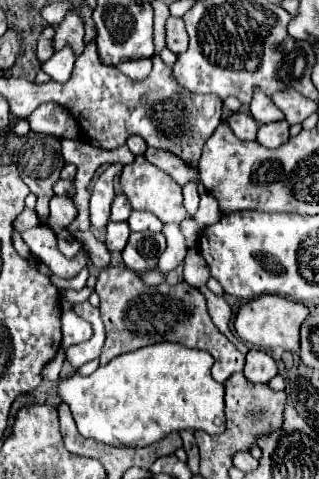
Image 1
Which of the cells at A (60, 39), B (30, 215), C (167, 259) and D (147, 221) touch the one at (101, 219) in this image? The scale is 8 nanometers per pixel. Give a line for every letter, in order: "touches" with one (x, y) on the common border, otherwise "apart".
A: apart
B: apart
C: apart
D: apart

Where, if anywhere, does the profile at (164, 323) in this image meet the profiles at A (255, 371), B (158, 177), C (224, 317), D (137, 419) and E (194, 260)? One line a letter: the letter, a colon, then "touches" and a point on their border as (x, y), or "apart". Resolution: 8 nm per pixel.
A: touches (244, 362)
B: apart
C: touches (211, 318)
D: touches (177, 343)
E: touches (191, 285)

